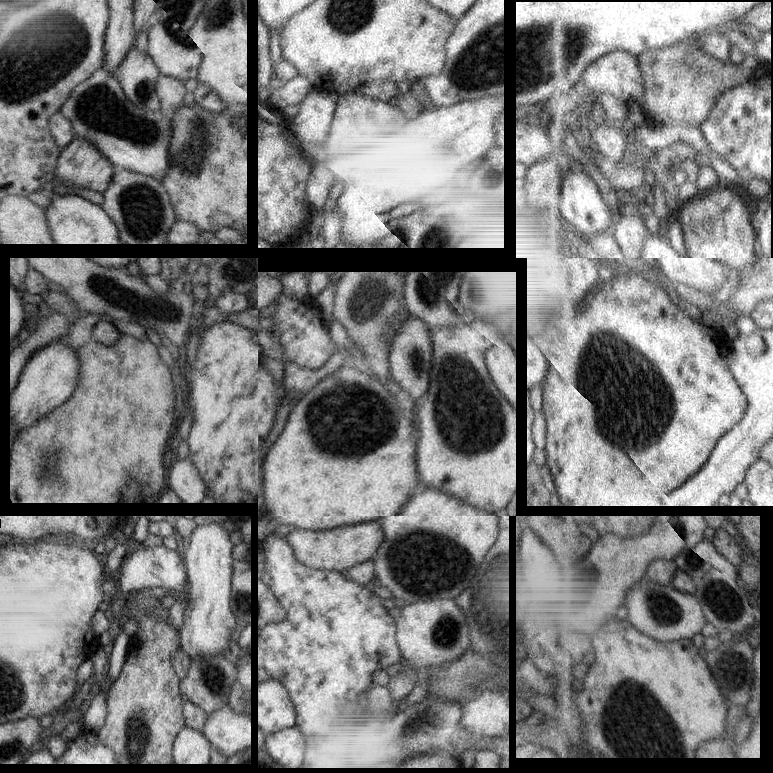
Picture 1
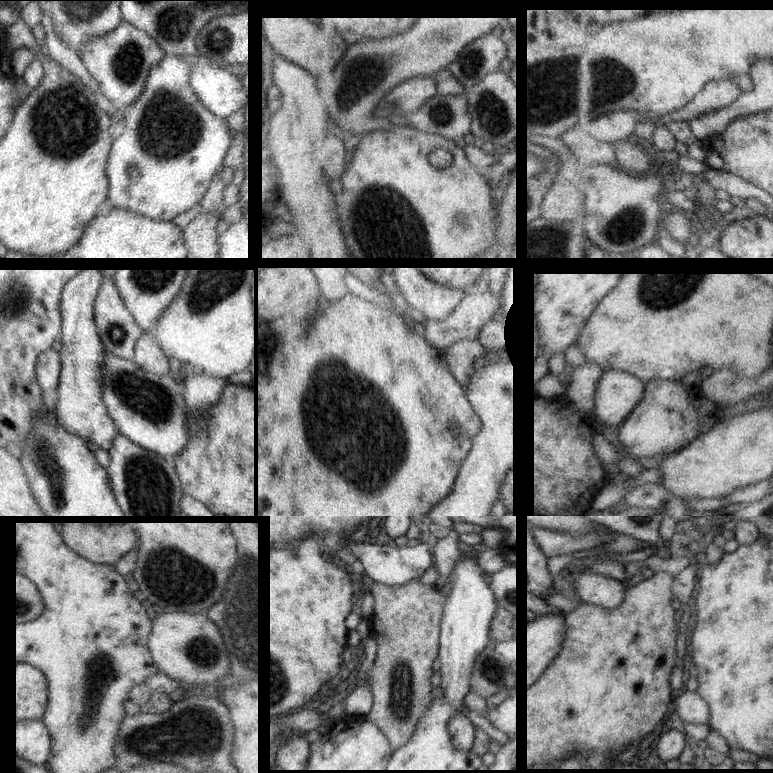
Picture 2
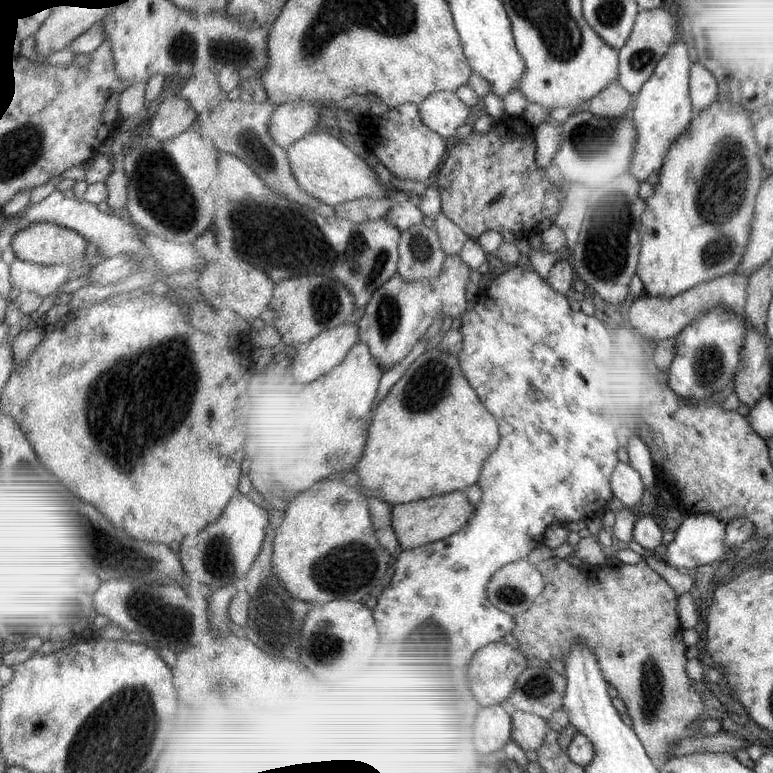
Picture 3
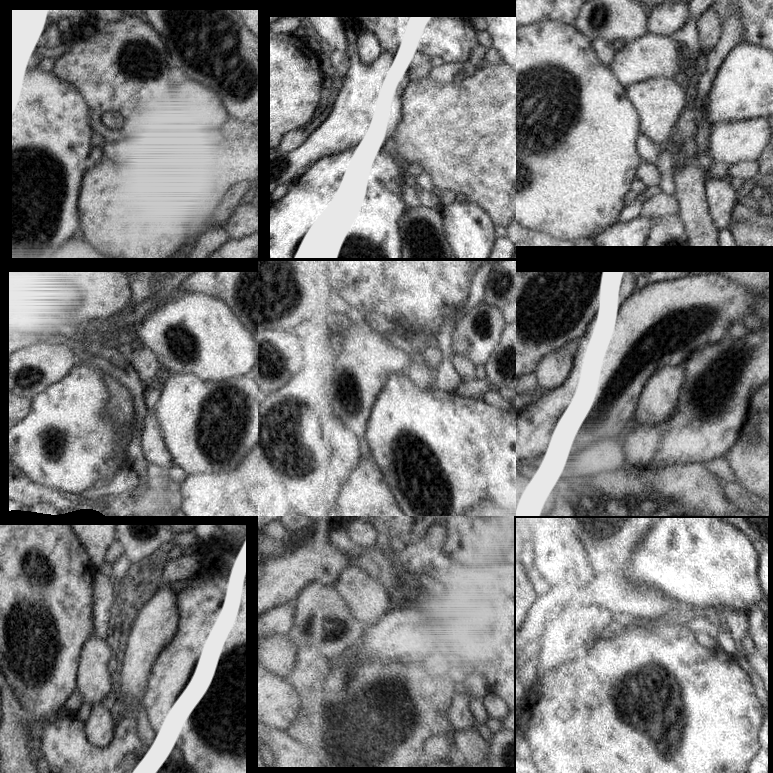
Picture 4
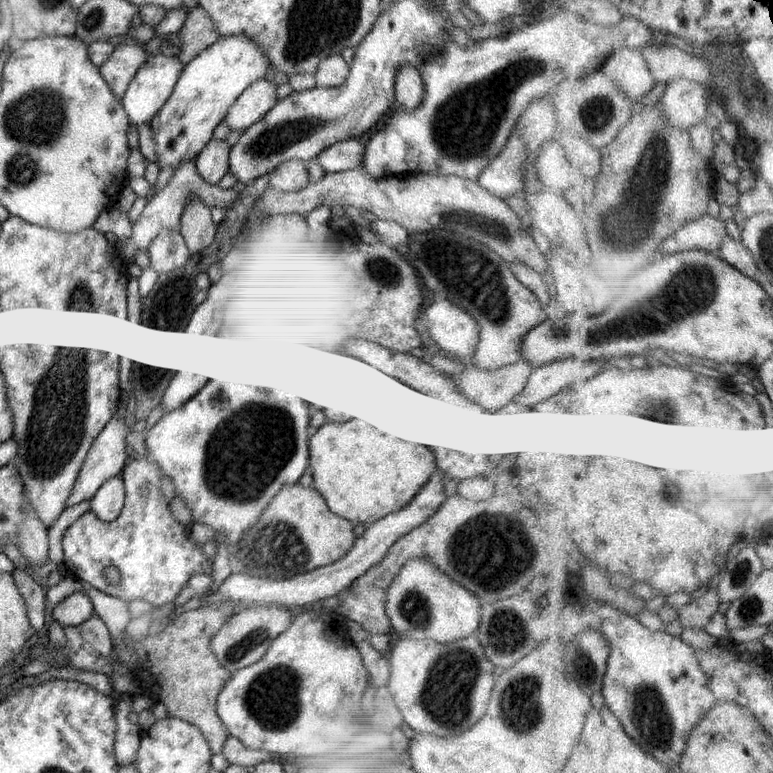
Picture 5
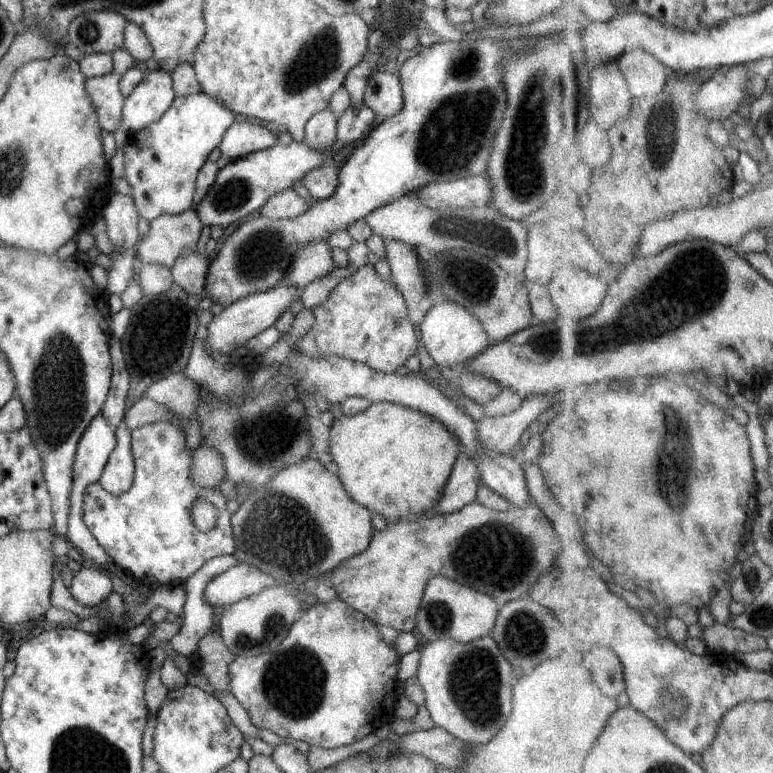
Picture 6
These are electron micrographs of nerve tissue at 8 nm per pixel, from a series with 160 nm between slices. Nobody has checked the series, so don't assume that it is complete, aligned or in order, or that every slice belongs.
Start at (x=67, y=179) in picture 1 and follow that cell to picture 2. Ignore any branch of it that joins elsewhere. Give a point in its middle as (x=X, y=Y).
(x=83, y=413)

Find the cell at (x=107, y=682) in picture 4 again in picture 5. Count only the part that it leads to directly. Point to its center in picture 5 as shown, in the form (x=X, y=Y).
(x=104, y=458)

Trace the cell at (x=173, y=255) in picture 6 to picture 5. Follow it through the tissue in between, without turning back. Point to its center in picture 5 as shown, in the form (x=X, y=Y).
(x=163, y=212)

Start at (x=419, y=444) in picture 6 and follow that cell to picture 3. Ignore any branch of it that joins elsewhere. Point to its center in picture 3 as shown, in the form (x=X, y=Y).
(x=430, y=434)

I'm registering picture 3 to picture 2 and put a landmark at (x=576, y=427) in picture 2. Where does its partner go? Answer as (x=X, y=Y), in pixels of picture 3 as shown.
(x=468, y=146)

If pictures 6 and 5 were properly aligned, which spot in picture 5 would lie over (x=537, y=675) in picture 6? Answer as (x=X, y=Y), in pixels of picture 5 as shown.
(x=521, y=681)

